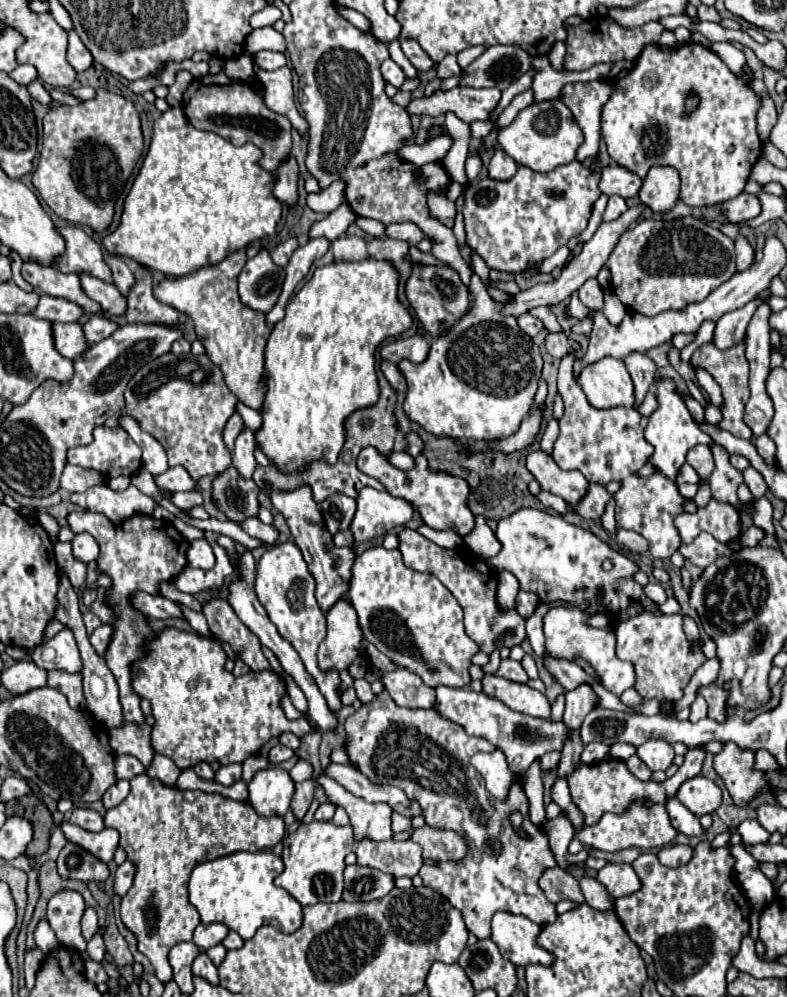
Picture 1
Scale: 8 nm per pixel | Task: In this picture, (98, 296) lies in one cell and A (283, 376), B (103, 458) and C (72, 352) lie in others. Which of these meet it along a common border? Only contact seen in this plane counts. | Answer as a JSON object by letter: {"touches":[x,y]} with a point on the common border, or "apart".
{"A":"apart","B":"apart","C":"apart"}

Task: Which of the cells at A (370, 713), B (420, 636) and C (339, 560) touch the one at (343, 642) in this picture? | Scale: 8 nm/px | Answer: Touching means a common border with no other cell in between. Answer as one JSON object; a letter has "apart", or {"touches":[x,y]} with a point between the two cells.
{"A":"apart","B":{"touches":[357,618]},"C":{"touches":[336,601]}}

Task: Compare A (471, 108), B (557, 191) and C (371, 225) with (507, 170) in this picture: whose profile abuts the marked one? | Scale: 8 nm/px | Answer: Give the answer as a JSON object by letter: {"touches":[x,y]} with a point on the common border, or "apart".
{"A":"apart","B":{"touches":[504,181]},"C":"apart"}

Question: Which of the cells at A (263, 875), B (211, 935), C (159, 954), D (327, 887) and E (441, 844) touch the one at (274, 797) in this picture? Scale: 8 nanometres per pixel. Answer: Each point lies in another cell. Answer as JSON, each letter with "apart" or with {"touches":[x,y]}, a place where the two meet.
{"A":"apart","B":"apart","C":{"touches":[259,814]},"D":"apart","E":"apart"}

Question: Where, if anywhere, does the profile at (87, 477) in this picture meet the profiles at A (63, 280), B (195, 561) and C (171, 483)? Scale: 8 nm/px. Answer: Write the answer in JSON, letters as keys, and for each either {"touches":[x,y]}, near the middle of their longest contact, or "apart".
{"A":"apart","B":"apart","C":"apart"}

